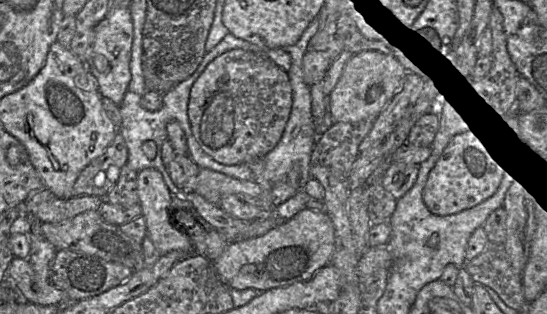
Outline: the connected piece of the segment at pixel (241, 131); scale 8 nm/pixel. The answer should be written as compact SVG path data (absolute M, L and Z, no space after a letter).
M244 49L224 52L194 82L187 108L192 135L201 150L223 165L263 159L277 145L292 109L288 74L263 54Z

